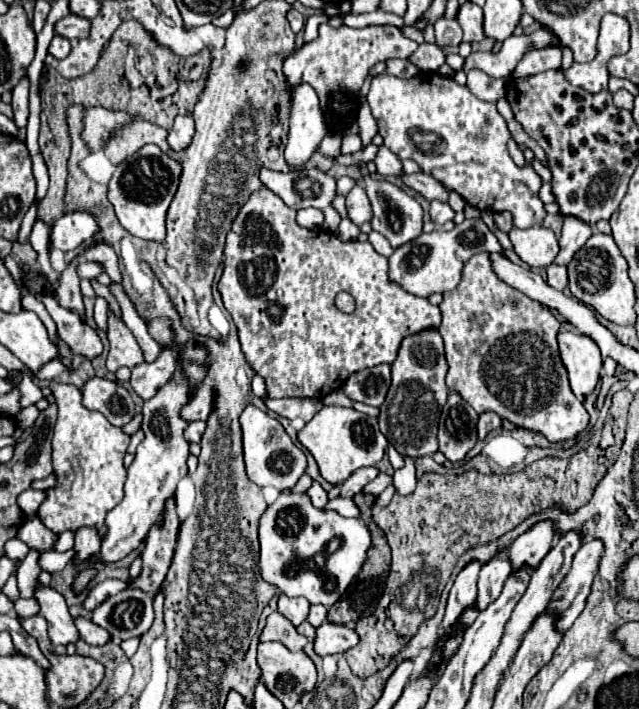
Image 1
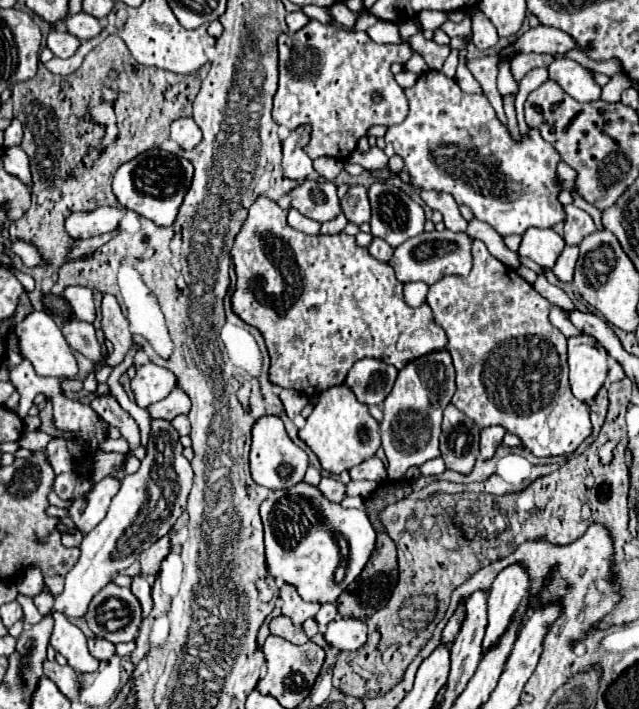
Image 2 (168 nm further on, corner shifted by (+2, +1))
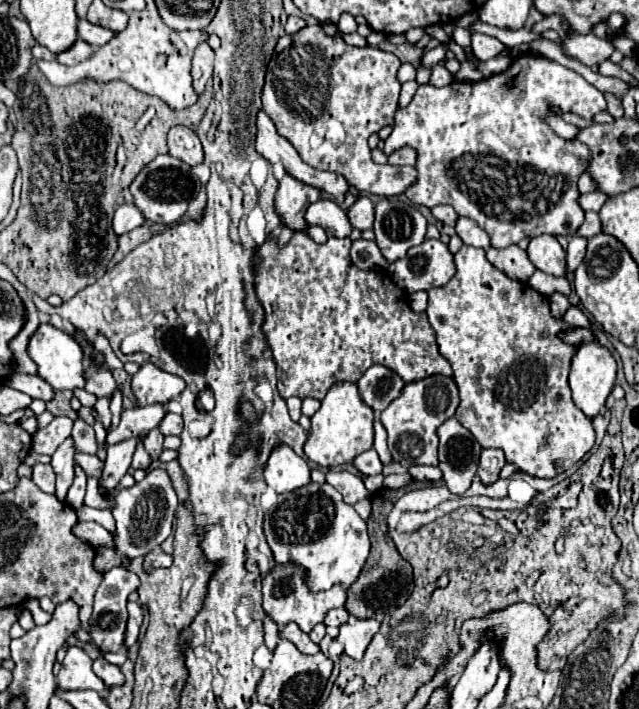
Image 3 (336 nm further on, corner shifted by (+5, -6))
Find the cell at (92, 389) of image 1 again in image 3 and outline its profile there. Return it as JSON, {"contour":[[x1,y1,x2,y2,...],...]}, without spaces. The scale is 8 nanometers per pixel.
{"contour":[[140,443,140,445,138,445,138,451,134,453,132,467,134,467,134,469,148,469,150,463,152,463,152,459,150,459,150,455,144,451,144,445]]}

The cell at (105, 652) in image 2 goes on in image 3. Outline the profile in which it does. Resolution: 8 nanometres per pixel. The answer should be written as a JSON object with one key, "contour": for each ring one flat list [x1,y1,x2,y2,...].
{"contour":[[100,657,98,661,94,661,94,673,96,673,108,687,124,685,124,675,122,675,120,667,106,663,102,657]]}

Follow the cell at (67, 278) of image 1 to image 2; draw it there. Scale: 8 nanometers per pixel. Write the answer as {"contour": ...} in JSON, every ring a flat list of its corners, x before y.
{"contour":[[71,312,69,320,63,322,63,328,61,328,61,330,63,330,63,336,67,338,69,346,75,348,77,352,81,352,83,356,91,358,93,362,99,362,99,360,103,358,101,346,99,346,97,338,95,338,95,328,93,328,93,324,79,320,79,318]]}

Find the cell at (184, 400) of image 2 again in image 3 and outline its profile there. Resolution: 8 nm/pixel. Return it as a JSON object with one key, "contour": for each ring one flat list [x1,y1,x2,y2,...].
{"contour":[[138,405,138,407,122,411,120,425,106,437,108,445,122,443,122,441,138,435,138,431,150,433,158,425,158,419,162,419,162,415,166,415,164,405,144,405,144,407]]}

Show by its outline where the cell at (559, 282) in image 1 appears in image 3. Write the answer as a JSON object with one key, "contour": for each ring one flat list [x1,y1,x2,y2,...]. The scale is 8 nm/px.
{"contour":[[578,235,572,237,572,241,568,245,568,251,566,251,568,271,574,271,582,263,582,259,586,255,586,245,588,245,588,239,586,237,578,237]]}

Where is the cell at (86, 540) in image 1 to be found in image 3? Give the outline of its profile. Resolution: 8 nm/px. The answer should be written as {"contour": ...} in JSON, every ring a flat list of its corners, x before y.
{"contour":[[138,435,138,437,132,437,128,441,122,441,122,443,108,447,108,457,104,463,104,473,102,473,104,487,114,491,116,483,126,475,130,461,132,461,132,455,136,451,136,445,140,441,144,441,144,435]]}

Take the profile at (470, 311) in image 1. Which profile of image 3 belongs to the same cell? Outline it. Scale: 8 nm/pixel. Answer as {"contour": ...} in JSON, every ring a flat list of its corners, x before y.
{"contour":[[462,245,462,249,454,255,454,263,456,275,448,281,448,285,428,291,426,313,436,333,440,355,450,361,460,389,456,419,484,449,502,449,506,453,506,463,516,465,530,477,552,479,580,461,594,445,592,421,574,405,568,385,570,363,578,347,562,341,558,335,562,331,570,331,572,325,552,317,548,297,496,269,486,259,484,249]]}

